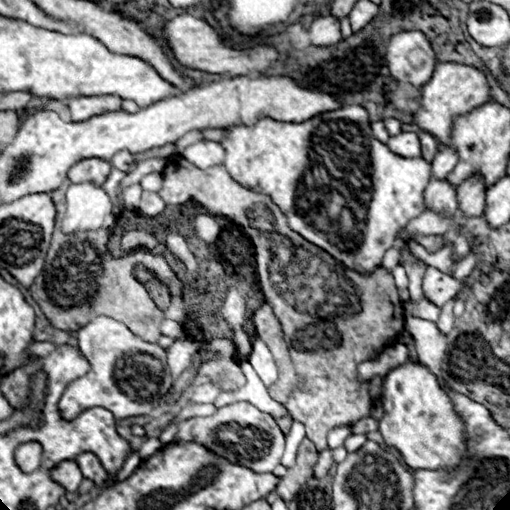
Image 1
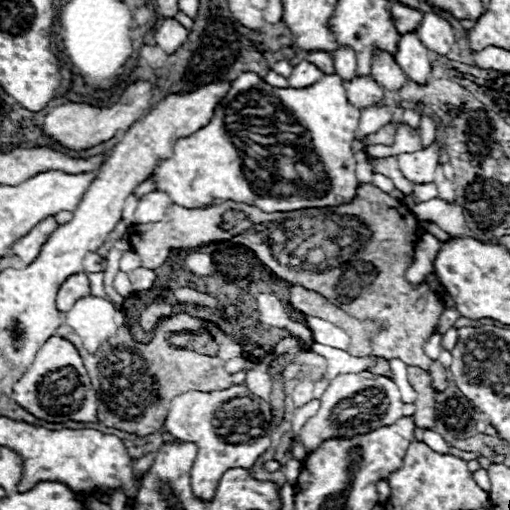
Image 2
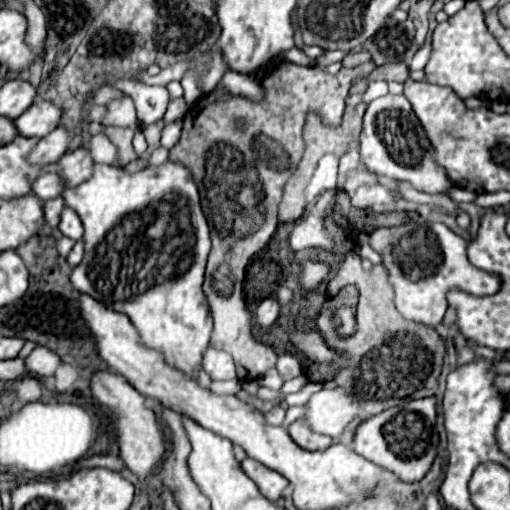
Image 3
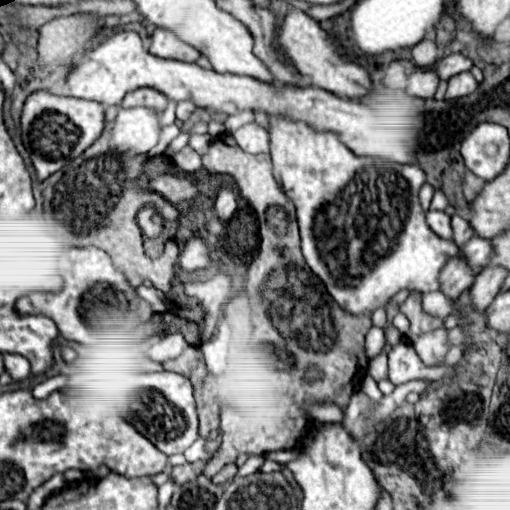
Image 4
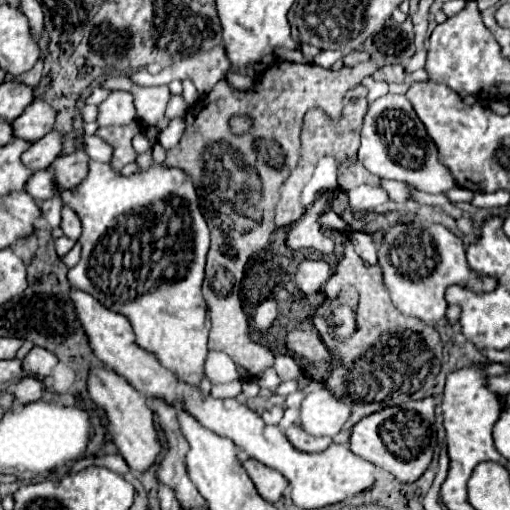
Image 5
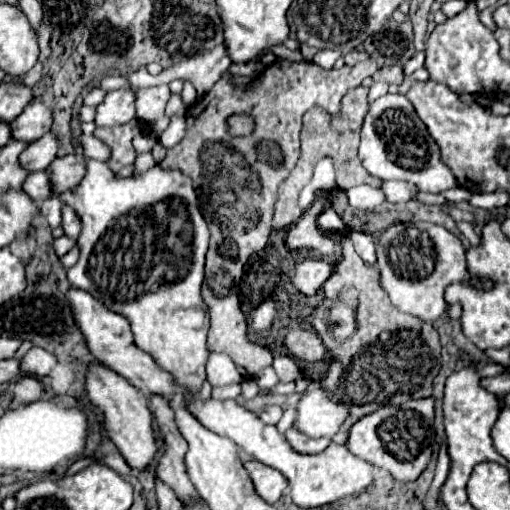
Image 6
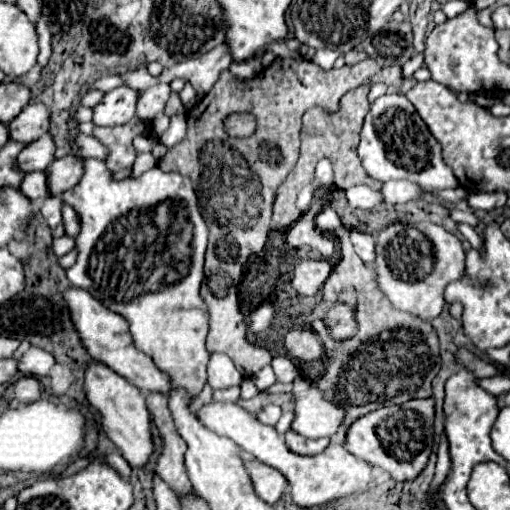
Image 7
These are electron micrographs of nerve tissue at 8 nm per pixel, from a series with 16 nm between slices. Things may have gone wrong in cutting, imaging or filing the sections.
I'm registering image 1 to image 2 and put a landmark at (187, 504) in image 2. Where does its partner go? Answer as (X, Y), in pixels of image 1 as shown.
(47, 408)

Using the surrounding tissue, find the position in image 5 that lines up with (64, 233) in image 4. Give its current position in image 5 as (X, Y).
(428, 339)

